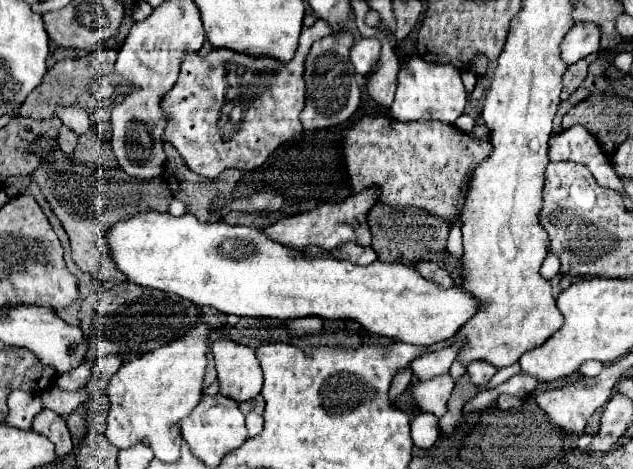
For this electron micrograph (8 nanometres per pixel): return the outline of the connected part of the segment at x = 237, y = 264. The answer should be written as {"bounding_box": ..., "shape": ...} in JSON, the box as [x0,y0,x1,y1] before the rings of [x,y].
{"bounding_box":[108,210,476,344],"shape":[[[146,210],[136,216],[116,222],[108,234],[108,250],[116,268],[126,274],[132,284],[158,288],[178,294],[198,306],[212,306],[222,314],[236,316],[266,316],[278,320],[294,320],[302,316],[320,318],[352,318],[368,332],[398,338],[408,344],[434,344],[446,340],[476,312],[476,300],[458,288],[442,290],[430,280],[424,280],[412,266],[386,264],[382,260],[370,266],[356,266],[348,260],[306,258],[292,248],[268,240],[260,230],[246,226],[230,226],[226,222],[200,222],[194,214],[172,216],[168,212]]]}

